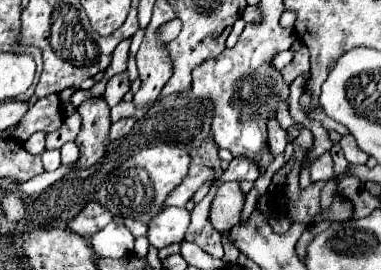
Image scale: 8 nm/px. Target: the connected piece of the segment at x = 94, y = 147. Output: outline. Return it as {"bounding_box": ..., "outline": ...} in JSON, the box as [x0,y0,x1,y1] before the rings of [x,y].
{"bounding_box":[77,96,109,166],"outline":[[[91,96],[77,108],[83,126],[77,136],[77,144],[81,144],[81,158],[79,166],[91,166],[95,164],[107,146],[107,134],[109,134],[109,106],[105,104],[105,98]]]}

